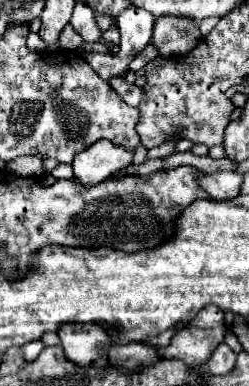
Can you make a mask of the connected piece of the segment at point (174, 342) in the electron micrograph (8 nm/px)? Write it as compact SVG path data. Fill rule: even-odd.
M208 305L189 322L185 329L179 331L179 337L171 339L171 345L165 349L159 349L159 353L165 359L181 359L187 365L201 365L205 359L209 359L211 351L221 343L225 337L224 313L216 305Z

